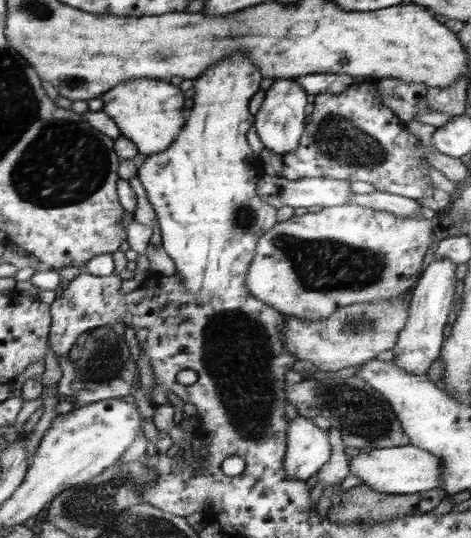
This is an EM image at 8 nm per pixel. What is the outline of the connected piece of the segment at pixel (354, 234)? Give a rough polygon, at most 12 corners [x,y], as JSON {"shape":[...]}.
{"shape":[[355,203],[256,243],[247,289],[312,322],[418,283],[439,230]]}

